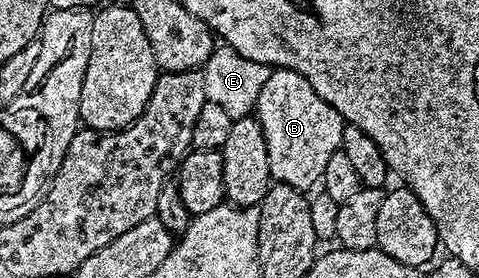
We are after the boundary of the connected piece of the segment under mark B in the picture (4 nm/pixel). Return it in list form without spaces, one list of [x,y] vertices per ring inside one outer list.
[[[272,69],[262,85],[254,104],[254,118],[262,125],[262,133],[266,141],[266,153],[270,157],[270,173],[276,183],[285,183],[296,188],[297,191],[307,192],[307,187],[312,187],[321,182],[326,169],[326,161],[335,151],[340,150],[342,133],[345,129],[344,118],[322,97],[318,97],[316,90],[296,71],[285,71],[283,69]]]

